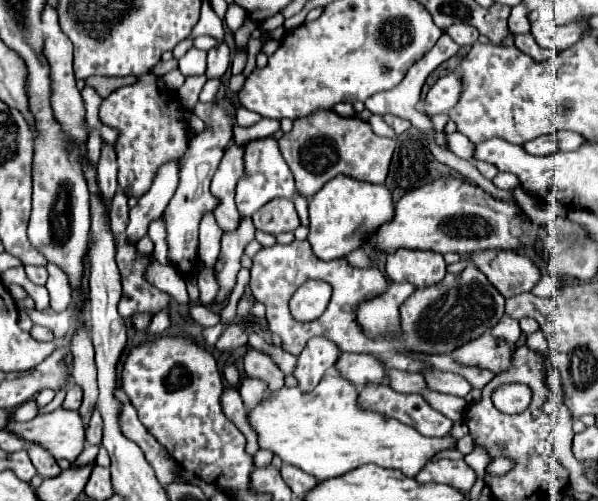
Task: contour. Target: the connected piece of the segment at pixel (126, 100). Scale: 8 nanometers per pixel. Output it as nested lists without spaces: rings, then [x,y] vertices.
[[[151,73],[141,75],[133,85],[119,87],[101,103],[99,117],[103,123],[121,131],[115,151],[119,163],[119,187],[127,197],[141,197],[149,191],[155,171],[175,157],[187,151],[187,123],[183,121],[183,109],[179,101],[171,101],[155,89],[155,77]]]

